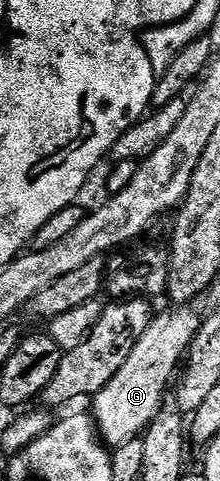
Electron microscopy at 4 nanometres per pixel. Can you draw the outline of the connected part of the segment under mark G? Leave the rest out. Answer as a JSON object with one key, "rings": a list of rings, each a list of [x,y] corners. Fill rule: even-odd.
{"rings":[[[177,304],[169,308],[173,310],[165,310],[162,314],[160,311],[154,316],[147,332],[143,332],[143,337],[139,339],[139,344],[135,344],[131,356],[127,356],[127,364],[123,364],[123,368],[111,376],[109,383],[93,395],[91,417],[97,424],[100,441],[106,447],[116,448],[127,444],[127,440],[142,437],[162,410],[165,389],[169,381],[170,386],[174,381],[203,321],[203,314],[195,307],[193,304]]]}

